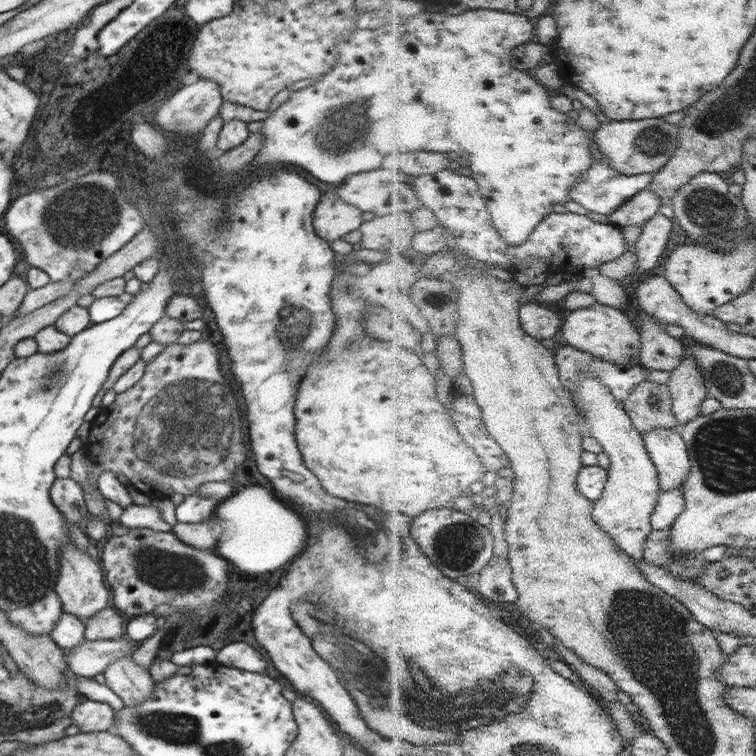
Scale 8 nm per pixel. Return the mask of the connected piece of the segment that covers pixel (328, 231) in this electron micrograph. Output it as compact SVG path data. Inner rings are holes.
M326 200L316 205L313 212L313 227L315 233L332 243L344 234L359 229L368 218L355 206L343 200Z

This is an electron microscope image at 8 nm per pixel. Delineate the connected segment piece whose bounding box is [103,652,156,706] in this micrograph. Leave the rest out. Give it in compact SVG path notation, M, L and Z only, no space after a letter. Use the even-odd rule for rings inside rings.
M133 652L121 656L103 672L106 682L125 706L136 706L148 698L154 690L155 681L148 669L138 666L132 658Z

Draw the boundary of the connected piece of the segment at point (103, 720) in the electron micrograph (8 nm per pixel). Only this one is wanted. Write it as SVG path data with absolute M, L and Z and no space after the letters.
M82 699L73 709L71 719L82 733L109 731L114 726L115 710L105 702Z

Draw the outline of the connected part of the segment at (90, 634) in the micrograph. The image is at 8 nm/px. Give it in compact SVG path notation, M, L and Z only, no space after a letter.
M116 608L102 609L88 619L85 624L85 640L113 640L125 637L127 618Z

